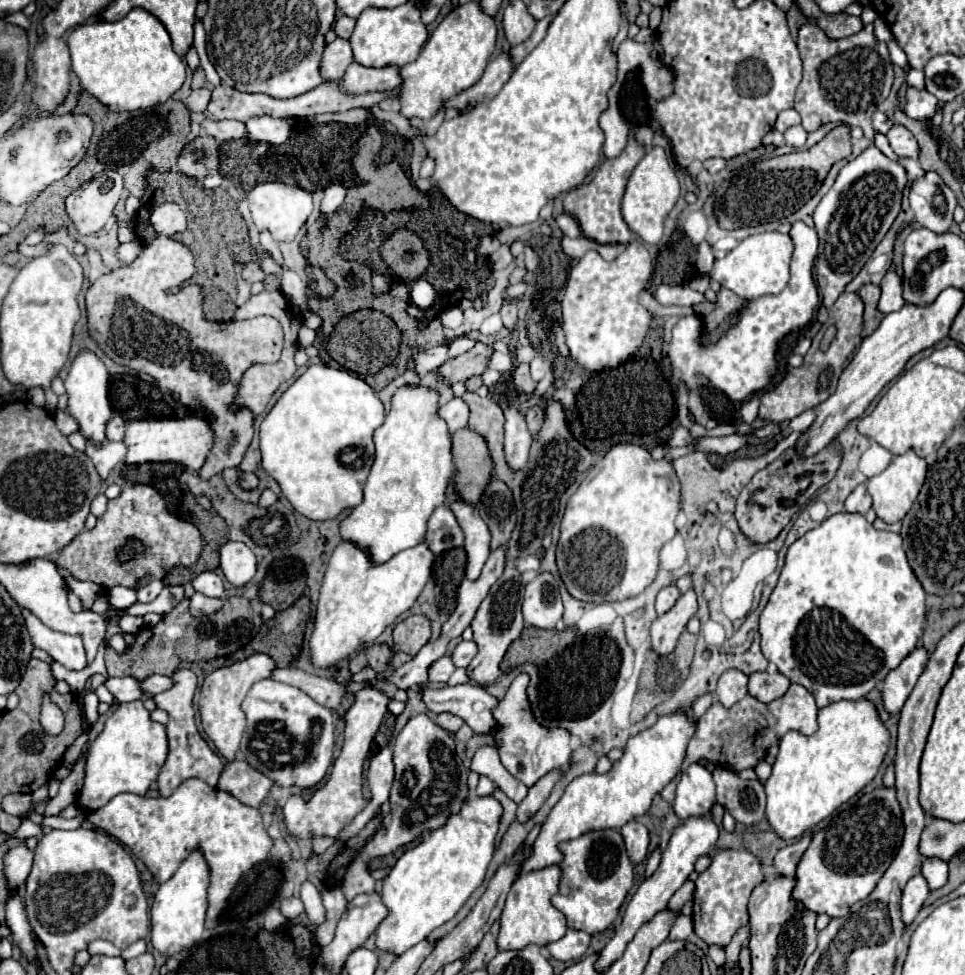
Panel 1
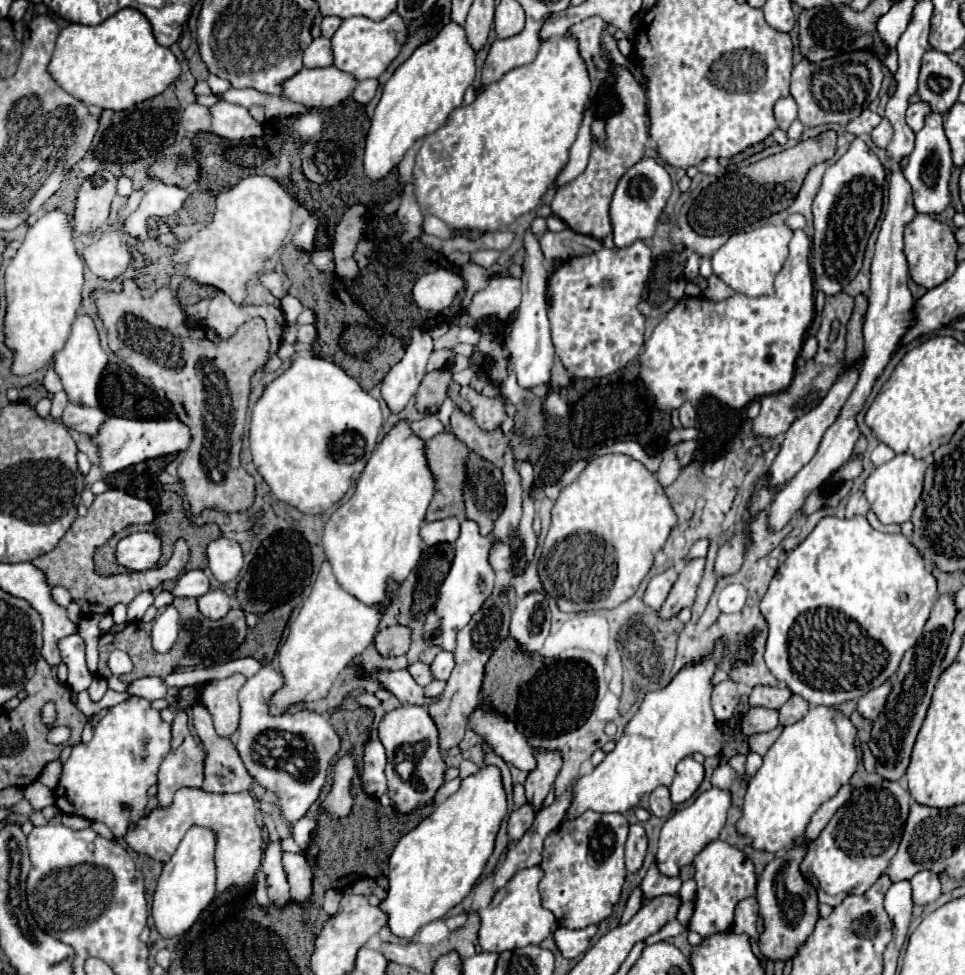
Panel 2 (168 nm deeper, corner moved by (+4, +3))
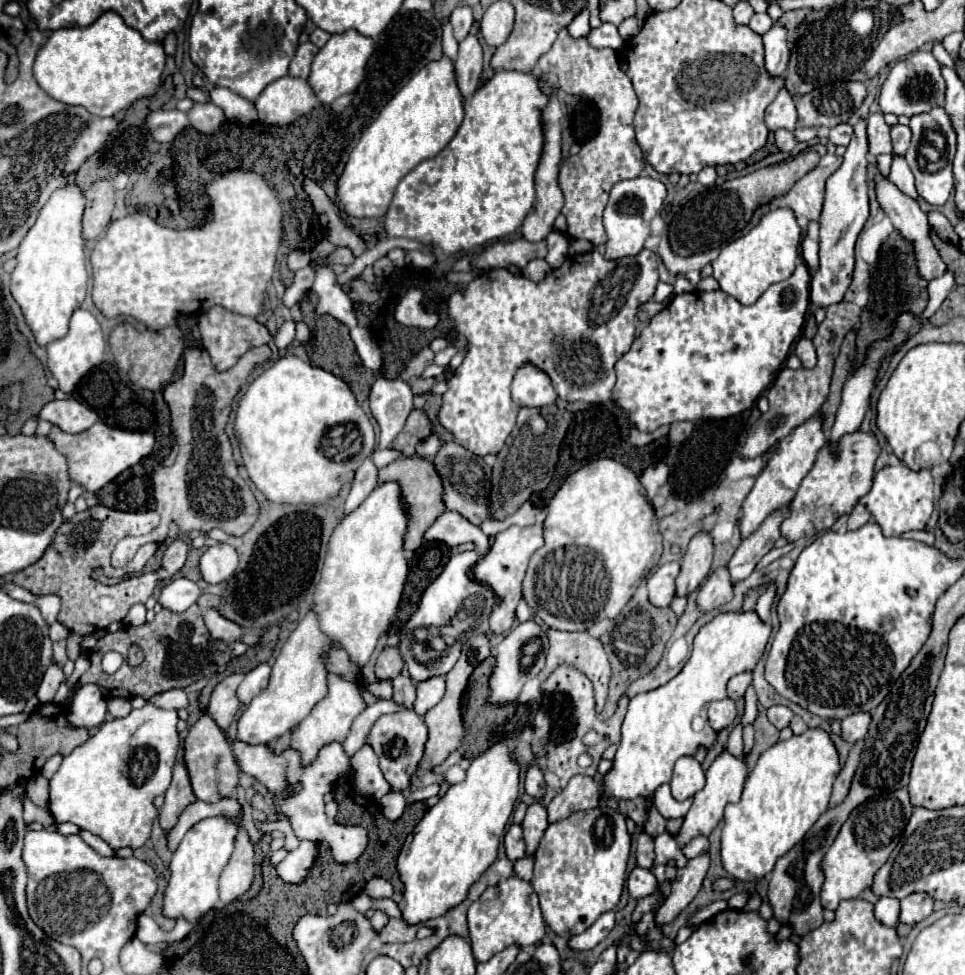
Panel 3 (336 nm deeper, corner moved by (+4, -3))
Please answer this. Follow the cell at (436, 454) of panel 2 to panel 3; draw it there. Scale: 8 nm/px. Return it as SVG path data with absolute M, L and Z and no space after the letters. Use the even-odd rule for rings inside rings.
M414 454L414 456L398 458L392 464L388 464L386 468L382 468L380 470L380 482L384 482L384 480L396 480L402 488L404 502L410 508L410 516L412 516L410 526L408 526L408 534L406 534L406 542L404 542L404 550L414 552L422 544L424 532L434 524L434 520L440 516L440 512L446 510L444 484L440 480L440 474L436 472L436 466L432 464L432 458L420 458L420 456Z

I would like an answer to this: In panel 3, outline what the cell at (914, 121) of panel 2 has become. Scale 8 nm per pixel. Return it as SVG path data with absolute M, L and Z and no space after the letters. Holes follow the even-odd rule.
M902 124L892 126L892 144L894 144L892 152L894 154L906 154L910 138L912 138L912 130L908 126L902 126Z

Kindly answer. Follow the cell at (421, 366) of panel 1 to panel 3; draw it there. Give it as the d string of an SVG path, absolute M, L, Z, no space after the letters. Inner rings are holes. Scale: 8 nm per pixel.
M378 378L370 392L370 410L380 424L378 448L388 448L404 428L404 422L414 408L414 392L406 380Z

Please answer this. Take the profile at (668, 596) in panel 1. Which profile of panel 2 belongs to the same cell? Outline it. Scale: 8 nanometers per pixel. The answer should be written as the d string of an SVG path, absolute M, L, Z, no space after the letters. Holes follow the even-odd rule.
M672 566L660 574L654 574L648 582L648 588L644 594L644 604L648 604L652 610L660 610L660 606L664 604L672 584L676 582L676 578L678 578L678 572Z

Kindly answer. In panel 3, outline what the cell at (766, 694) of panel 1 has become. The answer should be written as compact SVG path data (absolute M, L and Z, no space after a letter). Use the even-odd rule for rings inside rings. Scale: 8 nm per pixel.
M780 704L770 706L770 708L766 710L766 714L768 714L768 720L770 720L778 730L782 730L784 726L788 726L790 720L792 720L792 716L794 716L788 706L780 706Z

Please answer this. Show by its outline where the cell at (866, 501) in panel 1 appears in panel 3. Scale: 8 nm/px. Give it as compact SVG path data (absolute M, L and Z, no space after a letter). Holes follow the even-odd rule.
M858 502L858 504L854 506L854 510L850 512L850 516L848 516L848 530L858 530L858 528L864 526L868 520L870 520L870 512L866 510L864 504Z

